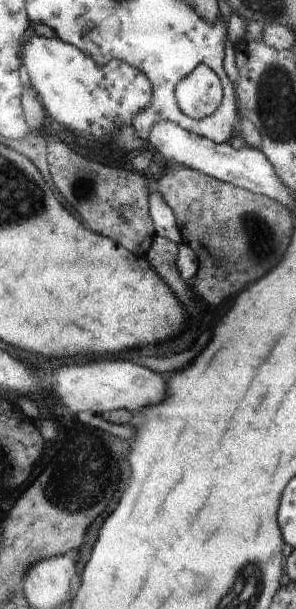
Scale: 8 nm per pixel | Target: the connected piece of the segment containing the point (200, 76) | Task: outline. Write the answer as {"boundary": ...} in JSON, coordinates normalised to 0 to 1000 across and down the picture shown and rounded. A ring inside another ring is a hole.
{"boundary":[[[682,105],[615,133],[598,146],[598,161],[635,190],[696,199],[757,163],[747,128],[706,108]]]}

